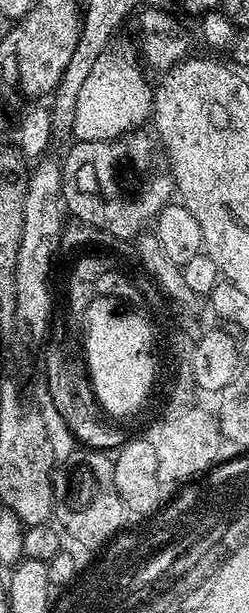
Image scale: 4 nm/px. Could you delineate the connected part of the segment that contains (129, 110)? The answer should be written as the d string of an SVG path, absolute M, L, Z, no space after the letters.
M109 47L96 63L94 85L96 84L96 104L81 102L76 105L76 117L72 127L72 136L81 140L119 140L131 133L146 120L146 92L144 96L144 76L138 69L132 68L138 62L135 51Z

